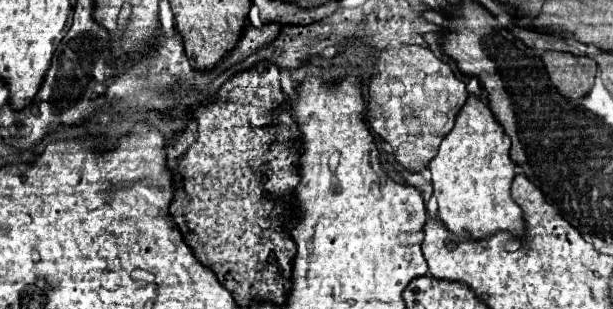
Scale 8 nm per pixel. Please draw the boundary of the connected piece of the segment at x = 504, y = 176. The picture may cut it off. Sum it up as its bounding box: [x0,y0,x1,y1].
[428,95,524,241]

